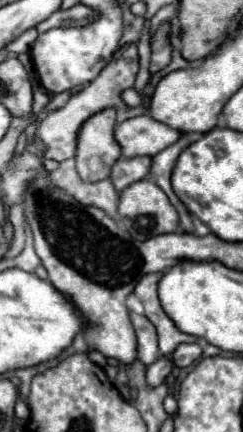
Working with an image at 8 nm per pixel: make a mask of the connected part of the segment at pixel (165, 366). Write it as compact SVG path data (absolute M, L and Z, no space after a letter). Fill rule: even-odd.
M161 356L155 364L151 364L151 366L147 368L147 386L149 386L149 388L155 388L155 386L163 384L163 380L169 376L171 368L173 368L173 362Z

